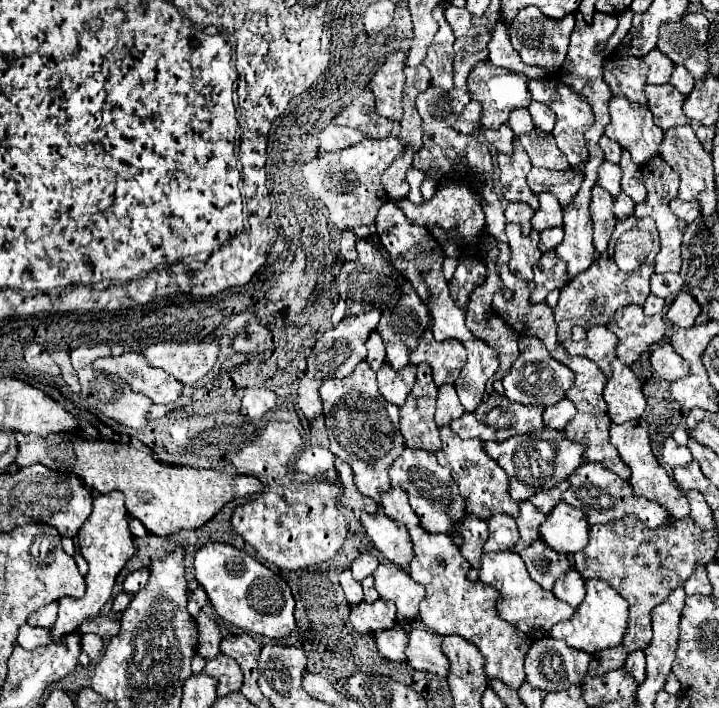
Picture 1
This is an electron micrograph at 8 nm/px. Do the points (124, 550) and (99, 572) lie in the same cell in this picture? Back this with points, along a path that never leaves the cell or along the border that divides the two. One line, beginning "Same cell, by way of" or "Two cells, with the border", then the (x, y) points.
Same cell, by way of (112, 563)

